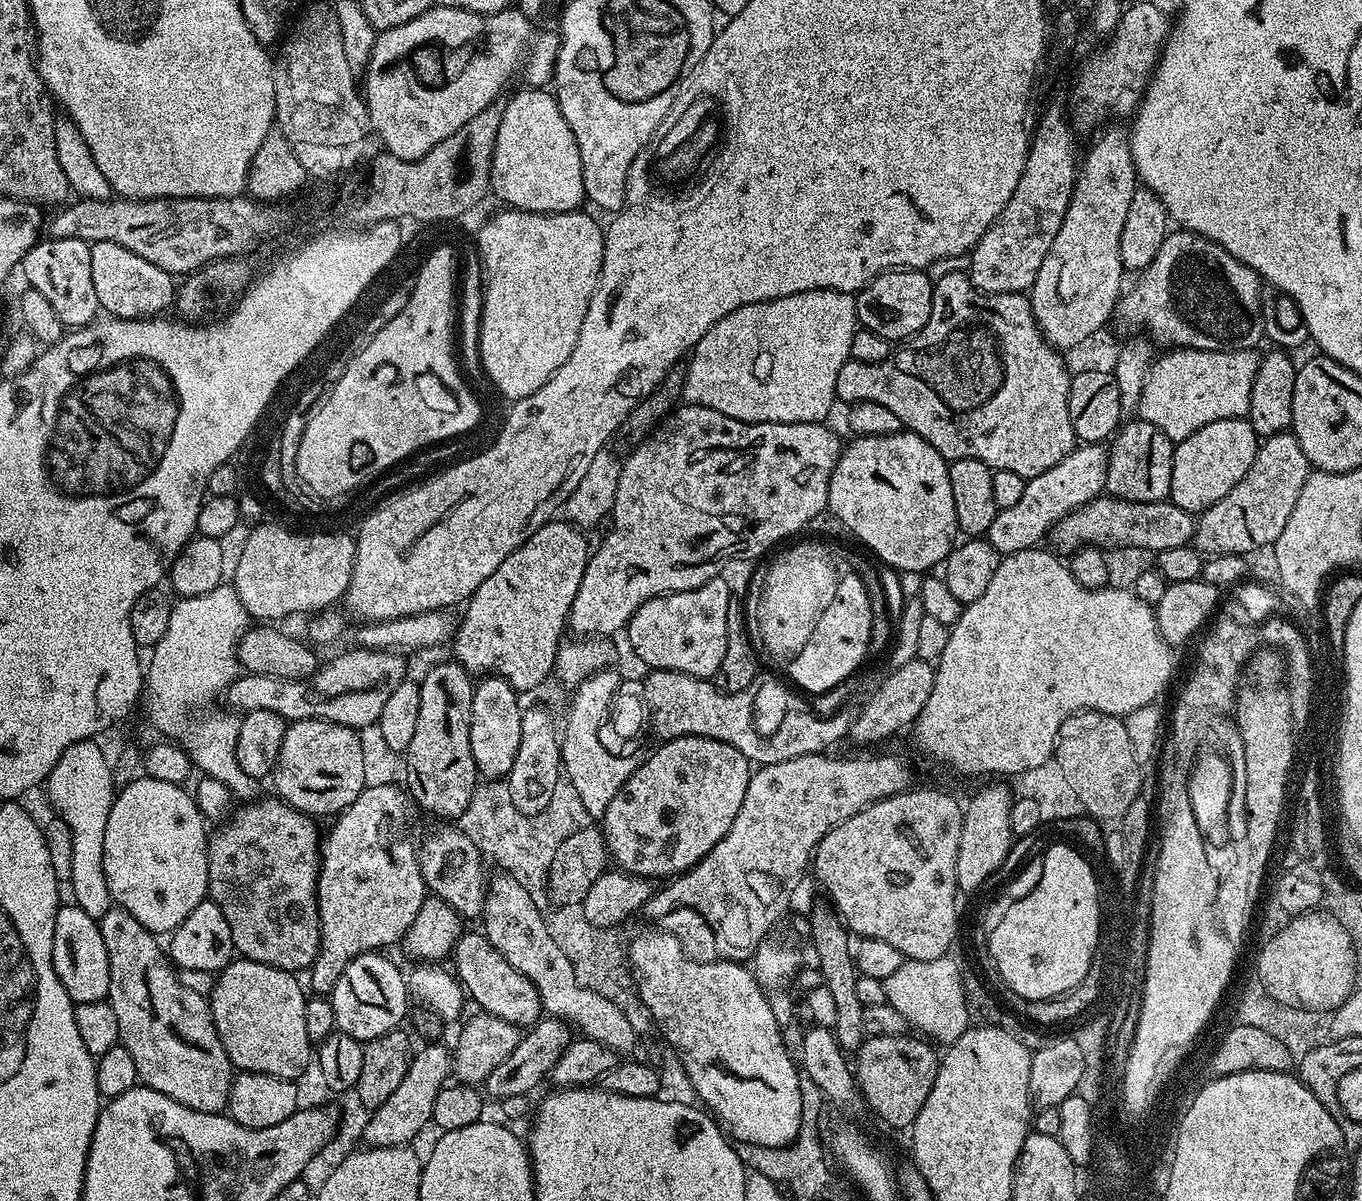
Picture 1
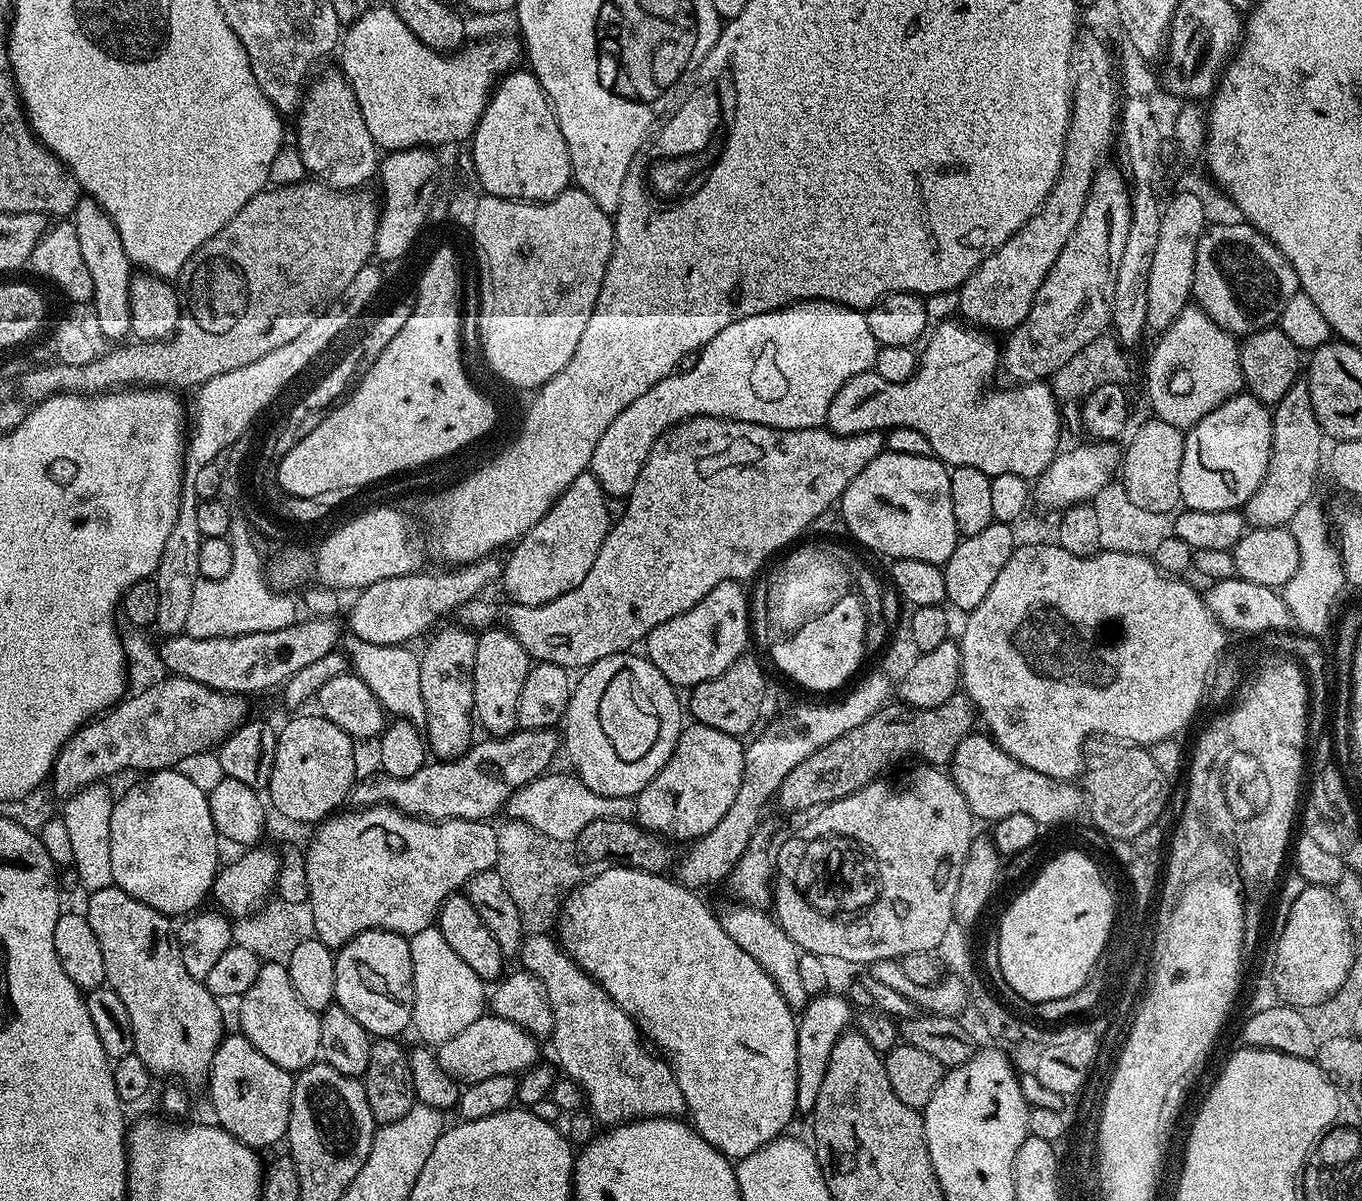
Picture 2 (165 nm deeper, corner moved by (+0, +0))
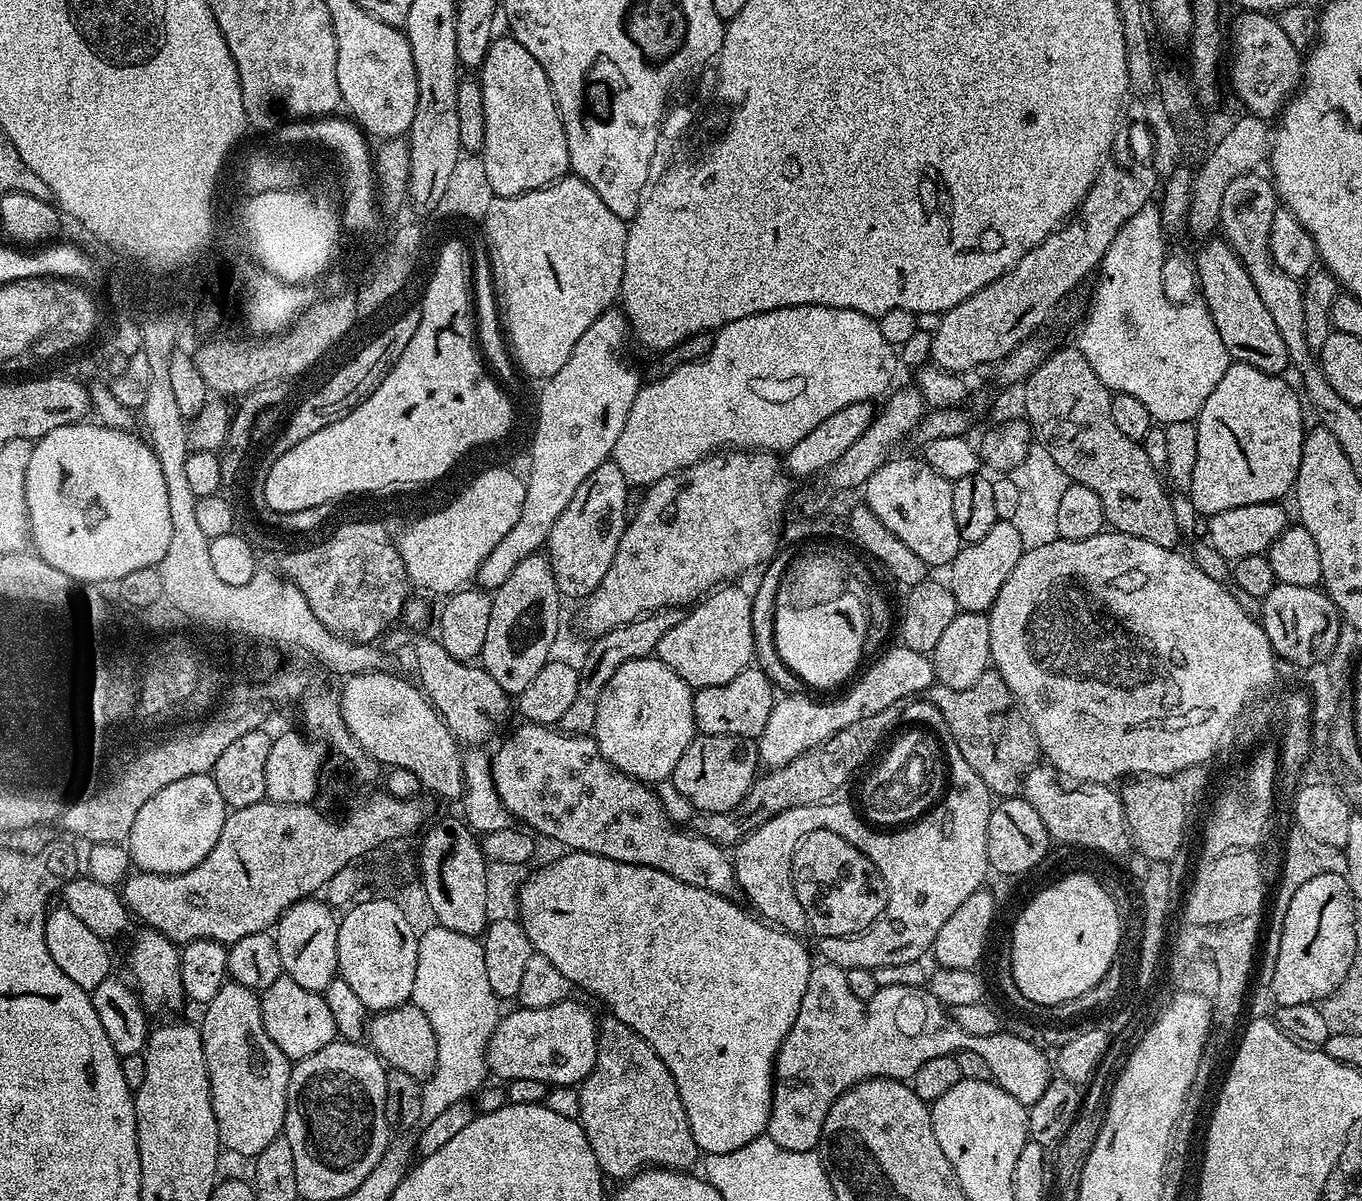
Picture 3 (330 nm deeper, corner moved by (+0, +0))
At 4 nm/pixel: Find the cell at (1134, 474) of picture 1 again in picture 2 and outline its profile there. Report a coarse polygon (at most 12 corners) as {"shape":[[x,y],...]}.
{"shape":[[1151,418],[1122,452],[1134,506],[1175,513],[1185,433]]}

